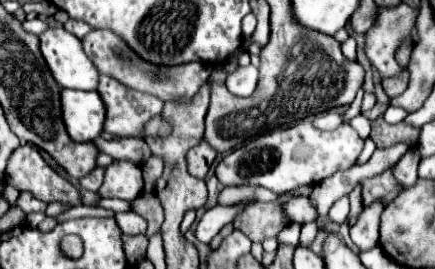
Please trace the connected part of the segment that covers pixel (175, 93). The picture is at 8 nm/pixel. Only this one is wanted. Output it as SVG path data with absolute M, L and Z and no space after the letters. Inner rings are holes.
M90 30L82 38L82 48L100 74L112 76L112 78L120 80L124 86L130 86L134 90L158 96L162 102L176 102L176 104L190 102L212 72L212 66L210 64L206 66L202 62L190 62L190 64L182 64L182 66L174 66L174 68L158 68L154 64L146 64L146 62L142 62L142 58L136 52L132 52L124 44L122 38L118 38L110 30Z

